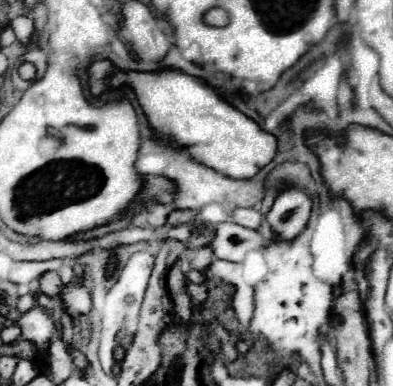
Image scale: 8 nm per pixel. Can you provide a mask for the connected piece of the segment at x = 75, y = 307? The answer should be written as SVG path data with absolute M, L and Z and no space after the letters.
M86 276L78 282L72 282L62 292L62 306L70 312L70 316L76 320L80 314L88 314L92 308L90 290L86 286Z

